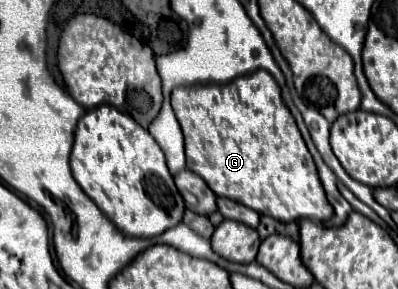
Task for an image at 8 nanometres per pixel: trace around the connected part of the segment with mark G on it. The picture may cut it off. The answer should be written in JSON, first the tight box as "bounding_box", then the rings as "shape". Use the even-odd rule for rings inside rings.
{"bounding_box":[172,69,334,221],"shape":[[[260,69],[226,85],[178,87],[172,91],[172,107],[188,149],[186,167],[198,173],[218,197],[228,197],[258,211],[260,215],[270,215],[278,221],[296,221],[304,217],[312,221],[326,221],[334,215],[334,209],[318,177],[314,159],[290,109],[282,101],[276,79],[268,71]]]}

